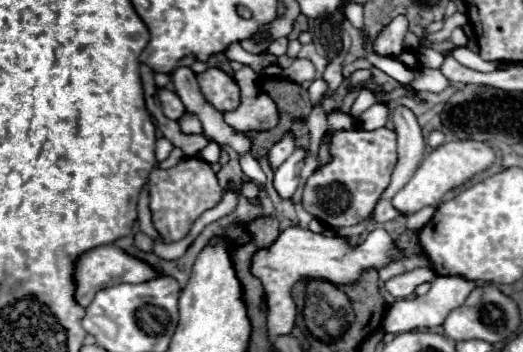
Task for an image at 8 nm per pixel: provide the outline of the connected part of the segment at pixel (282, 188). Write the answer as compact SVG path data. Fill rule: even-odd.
M298 147L294 153L274 171L274 189L282 199L292 199L300 185L300 169L304 165L306 149Z

